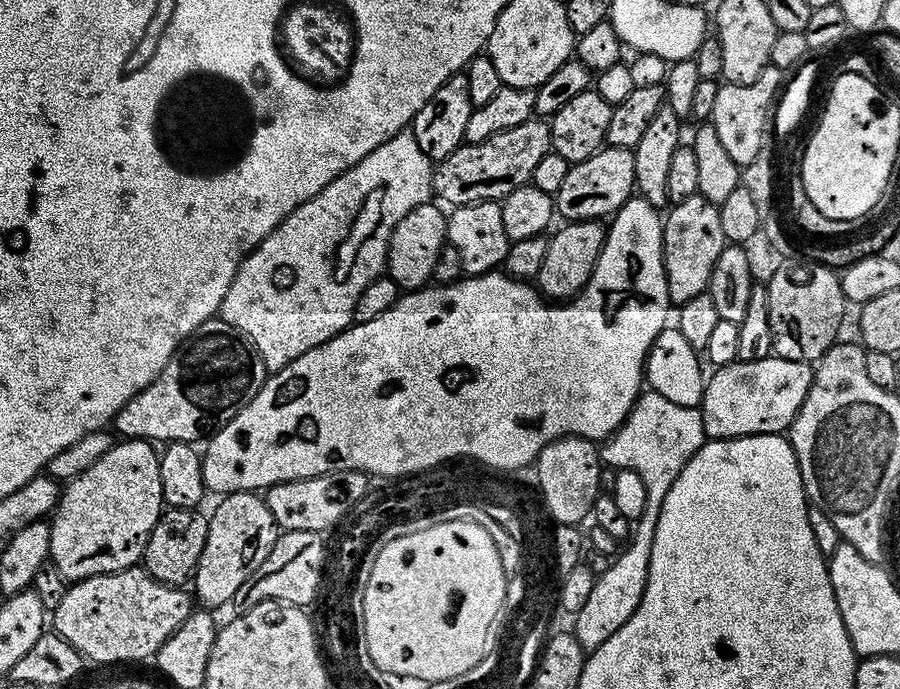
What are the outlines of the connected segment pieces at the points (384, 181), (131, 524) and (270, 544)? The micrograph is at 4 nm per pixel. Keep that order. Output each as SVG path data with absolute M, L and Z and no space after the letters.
M405 130L394 134L394 138L382 142L382 146L378 146L378 150L370 150L370 154L366 154L366 158L362 158L362 162L350 166L350 170L346 170L341 176L334 178L334 182L330 182L314 198L302 202L302 206L294 209L241 262L234 274L234 282L230 282L230 290L226 290L226 298L222 298L222 302L220 303L219 319L225 320L230 326L234 326L251 342L257 354L262 358L264 367L268 369L269 373L274 373L280 368L285 368L287 364L294 362L294 358L302 358L302 354L306 354L306 350L314 350L314 346L322 346L330 338L337 336L339 332L344 331L345 328L353 323L354 305L358 303L362 290L366 290L366 286L370 286L370 282L377 280L385 271L388 262L388 243L390 242L390 234L394 230L394 226L398 222L402 222L402 218L406 218L406 214L410 214L410 210L414 210L414 206L422 206L433 199L433 171L434 162L429 156L422 154L422 150L418 150L418 142L412 136L411 131Z
M124 438L86 474L67 481L50 516L50 564L68 582L137 567L143 561L150 530L165 511L160 458L149 441Z
M230 492L223 497L224 500L208 516L208 529L206 530L206 546L202 546L202 558L198 558L194 585L196 592L194 596L197 601L200 600L205 609L217 610L225 604L231 605L234 594L238 594L238 586L242 586L266 562L266 554L270 554L270 549L274 547L278 535L276 519L266 506L263 495L255 492Z

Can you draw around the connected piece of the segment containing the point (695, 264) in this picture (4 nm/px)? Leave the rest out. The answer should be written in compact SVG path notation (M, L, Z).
M697 194L686 198L686 202L671 205L667 212L662 220L666 290L669 301L679 306L708 291L708 283L714 274L714 262L718 262L718 254L722 254L726 241L722 234L719 207L702 195Z

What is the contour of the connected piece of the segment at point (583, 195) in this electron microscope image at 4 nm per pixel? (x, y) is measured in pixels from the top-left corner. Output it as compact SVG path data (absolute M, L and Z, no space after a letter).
M605 146L590 158L569 167L562 186L554 194L554 208L564 222L603 221L615 216L625 202L633 199L635 186L633 149Z

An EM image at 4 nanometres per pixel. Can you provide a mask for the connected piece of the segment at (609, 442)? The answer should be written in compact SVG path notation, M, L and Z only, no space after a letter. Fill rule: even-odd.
M651 390L645 391L636 401L632 413L624 420L624 425L603 441L600 448L601 461L607 467L617 470L634 470L634 474L638 474L646 486L648 505L642 518L635 521L630 539L623 545L622 551L609 563L606 574L597 576L594 590L590 590L590 598L586 598L582 610L574 613L574 635L585 650L602 646L602 642L606 642L614 630L626 626L626 618L638 610L638 602L642 602L648 581L650 550L654 546L654 530L658 526L660 507L666 494L670 494L670 486L674 486L674 478L682 474L686 462L694 458L696 451L705 442L699 407L678 406Z

